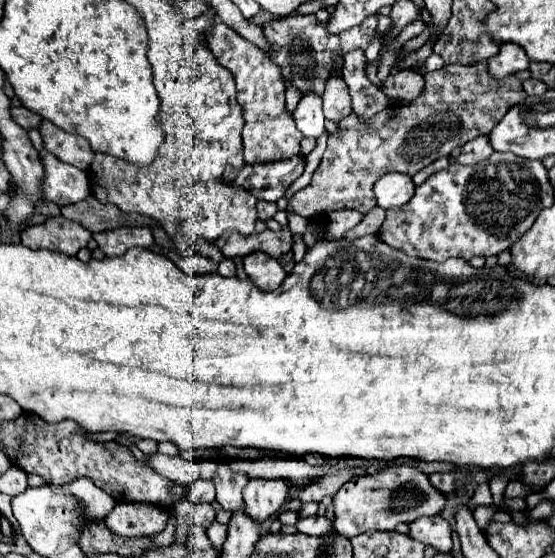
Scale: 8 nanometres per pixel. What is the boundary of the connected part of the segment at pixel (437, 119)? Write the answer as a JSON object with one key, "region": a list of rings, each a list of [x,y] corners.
{"region":[[[483,62],[471,66],[447,64],[441,70],[429,72],[425,74],[423,94],[409,106],[389,106],[369,122],[357,120],[355,114],[341,120],[341,132],[329,136],[323,160],[313,172],[311,184],[293,196],[287,210],[295,210],[305,218],[345,208],[367,214],[376,206],[373,186],[379,176],[385,172],[415,176],[421,168],[441,156],[451,156],[453,150],[459,150],[479,134],[489,134],[493,124],[497,124],[513,104],[525,100],[525,96],[517,76],[507,76],[501,82],[493,80]]]}

